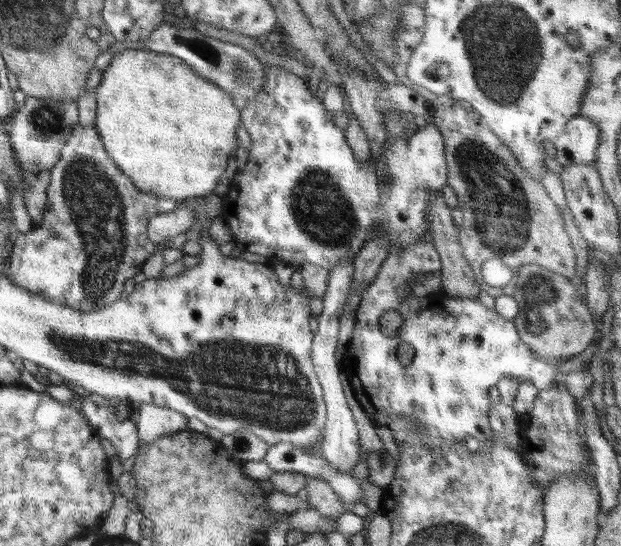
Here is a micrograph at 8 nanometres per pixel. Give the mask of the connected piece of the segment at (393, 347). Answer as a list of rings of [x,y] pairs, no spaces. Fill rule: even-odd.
[[[429,239],[403,248],[393,246],[375,280],[363,290],[343,368],[371,423],[391,430],[397,444],[419,442],[427,449],[449,447],[457,440],[479,444],[493,438],[488,420],[489,390],[503,378],[527,380],[540,390],[562,384],[577,400],[590,395],[594,383],[591,372],[562,374],[556,366],[542,362],[520,339],[513,320],[503,318],[479,299],[451,298],[441,289],[423,297],[411,297],[411,277],[440,266],[440,256]],[[391,309],[399,311],[403,318],[394,337],[383,335],[379,323],[384,311]],[[401,342],[415,349],[409,366],[402,366],[396,356]]]

